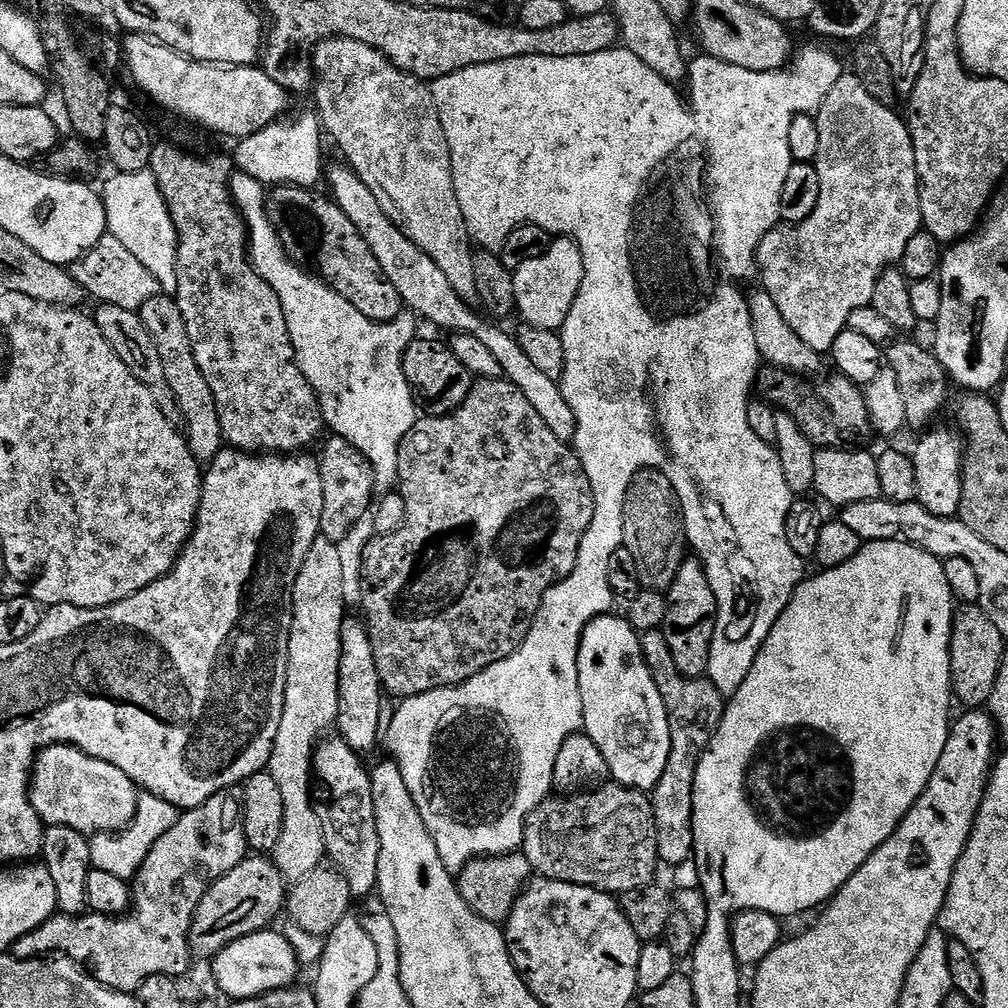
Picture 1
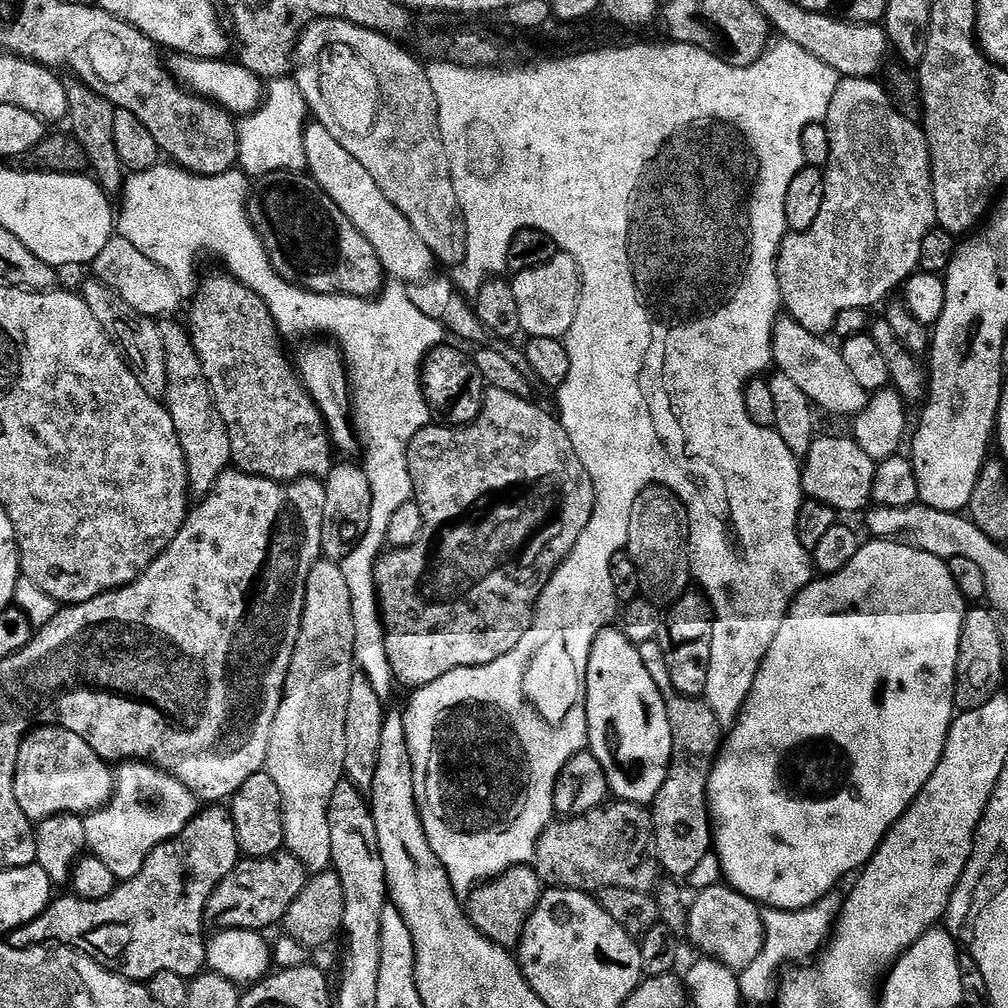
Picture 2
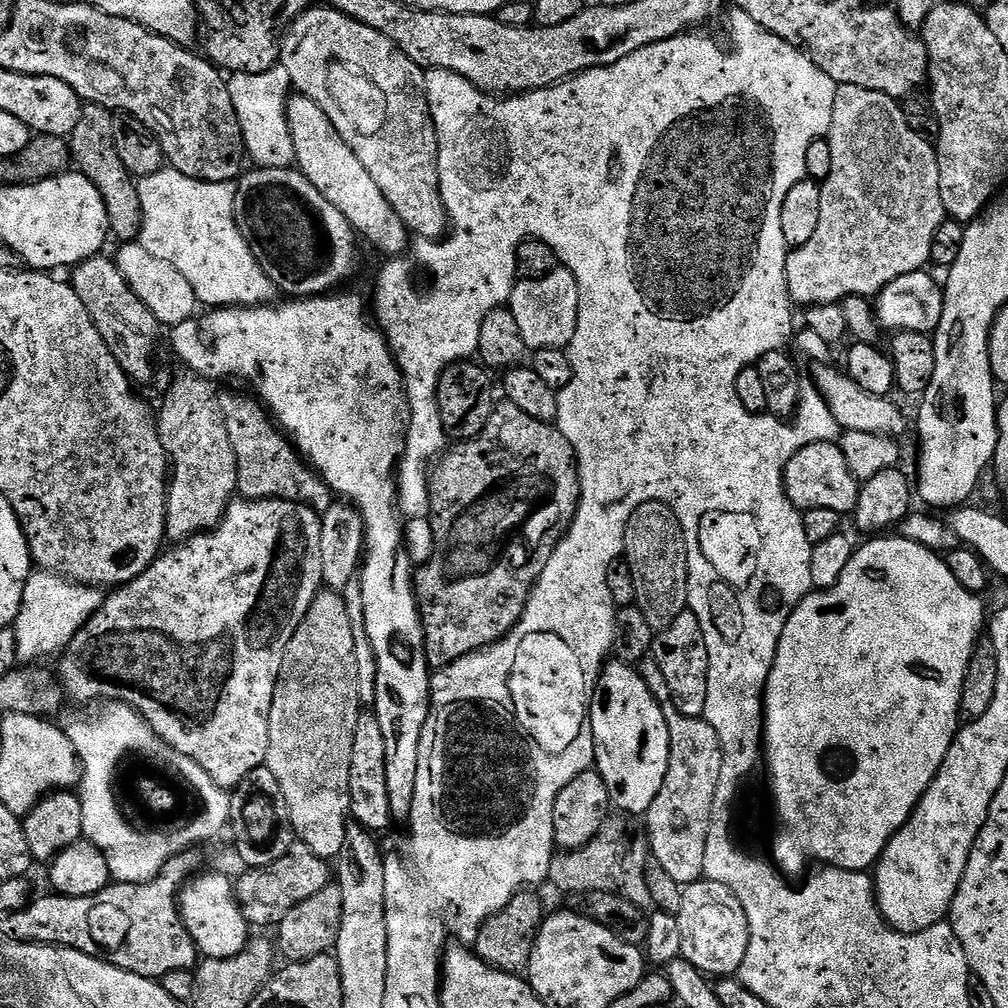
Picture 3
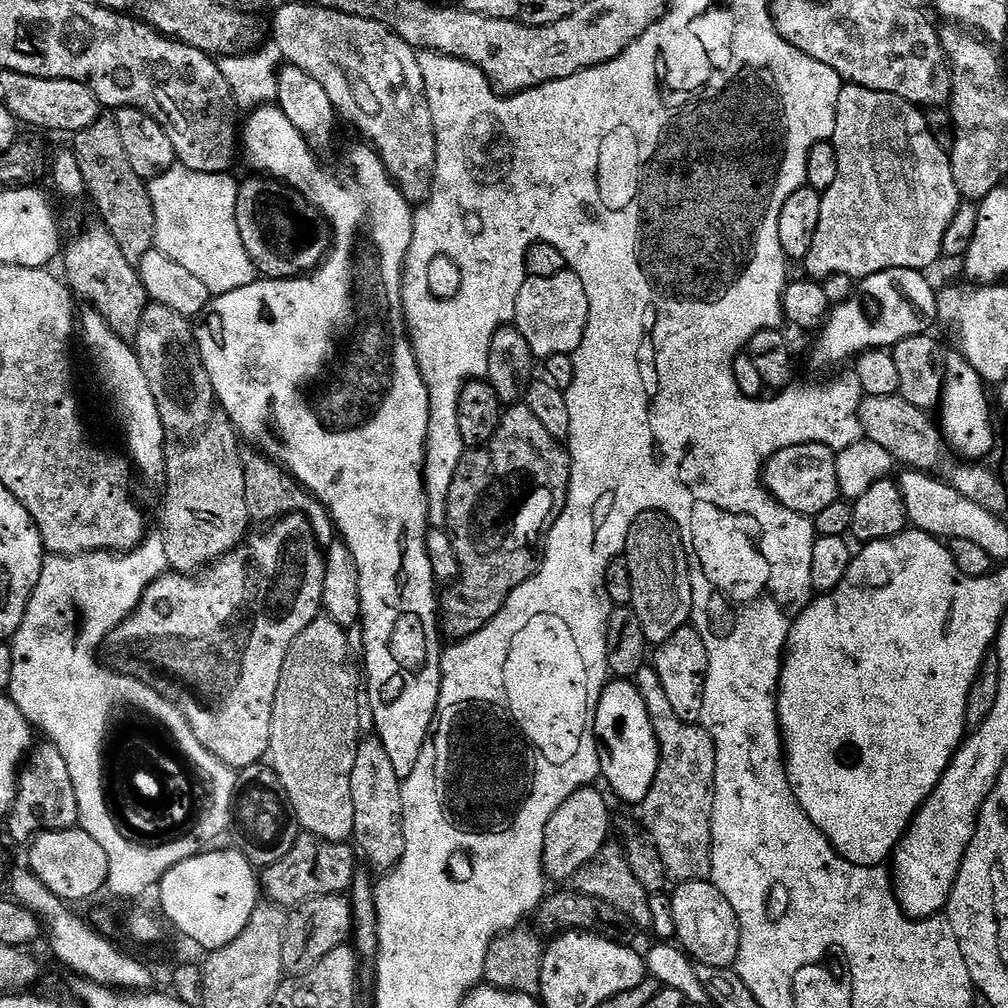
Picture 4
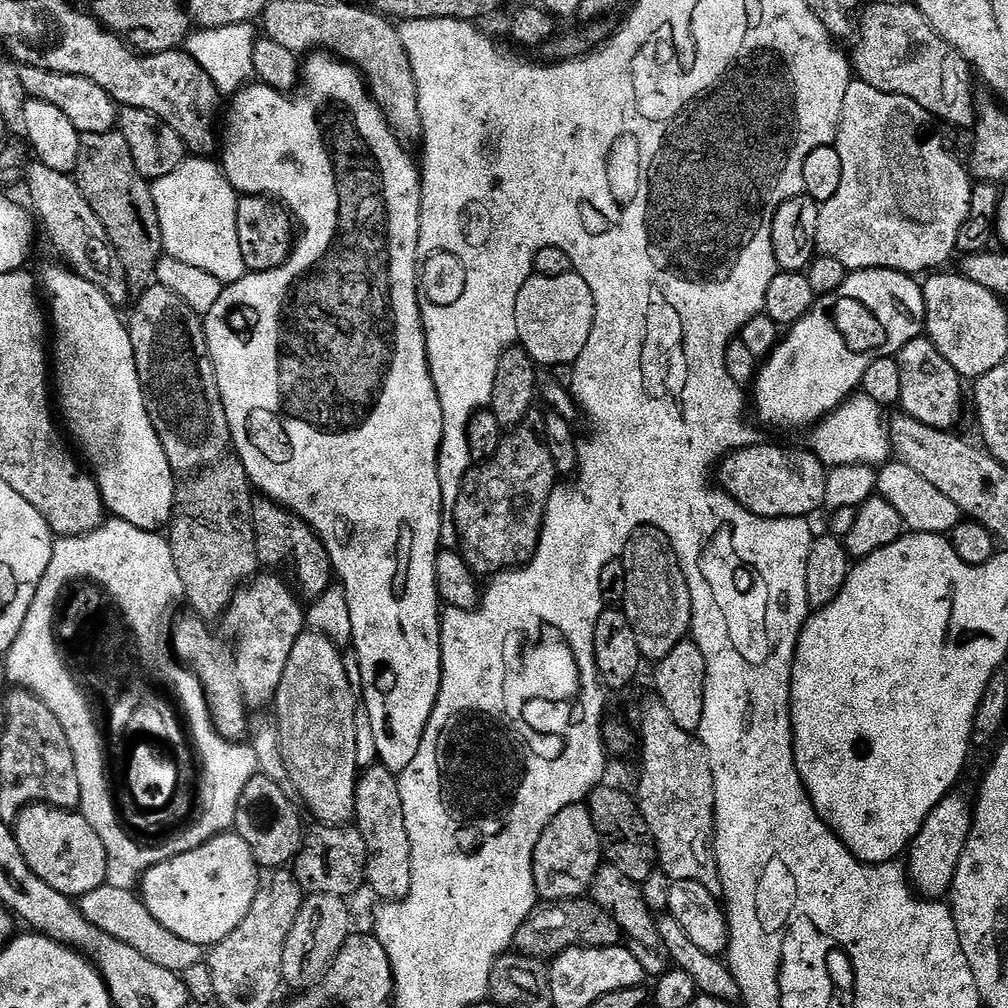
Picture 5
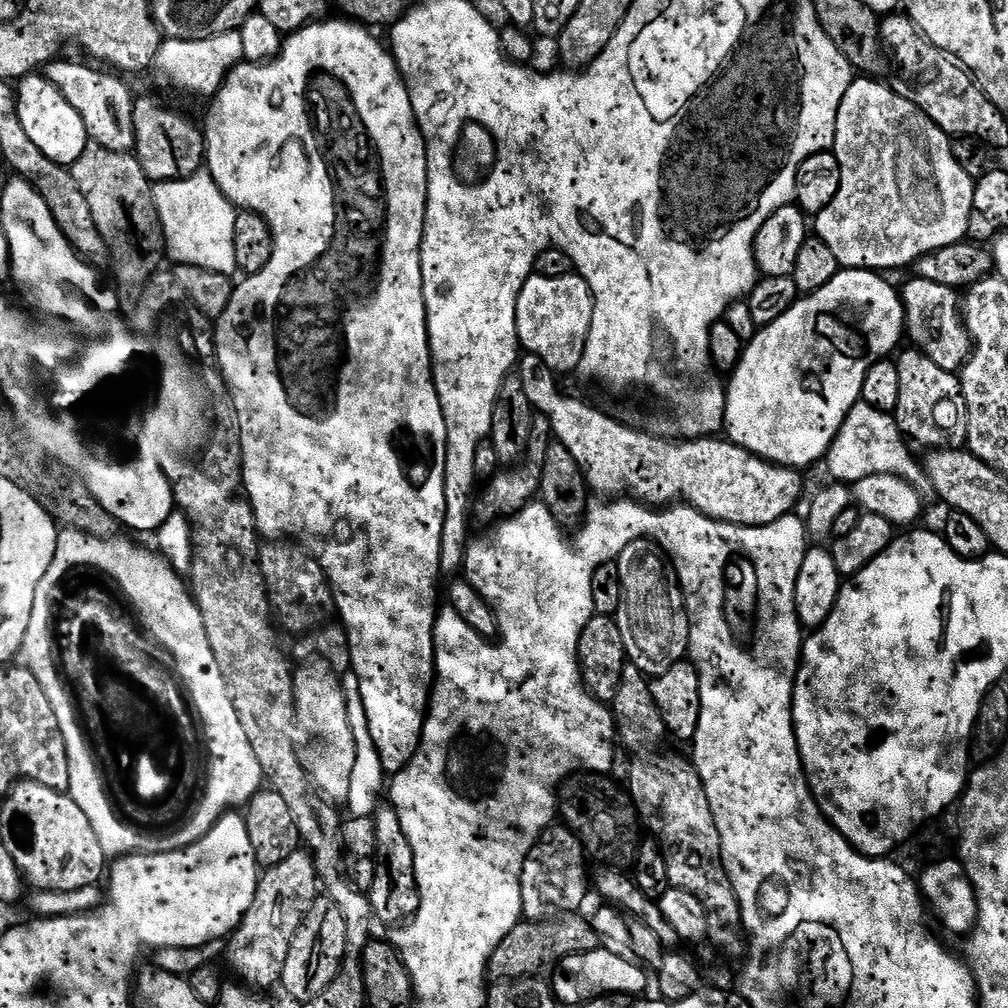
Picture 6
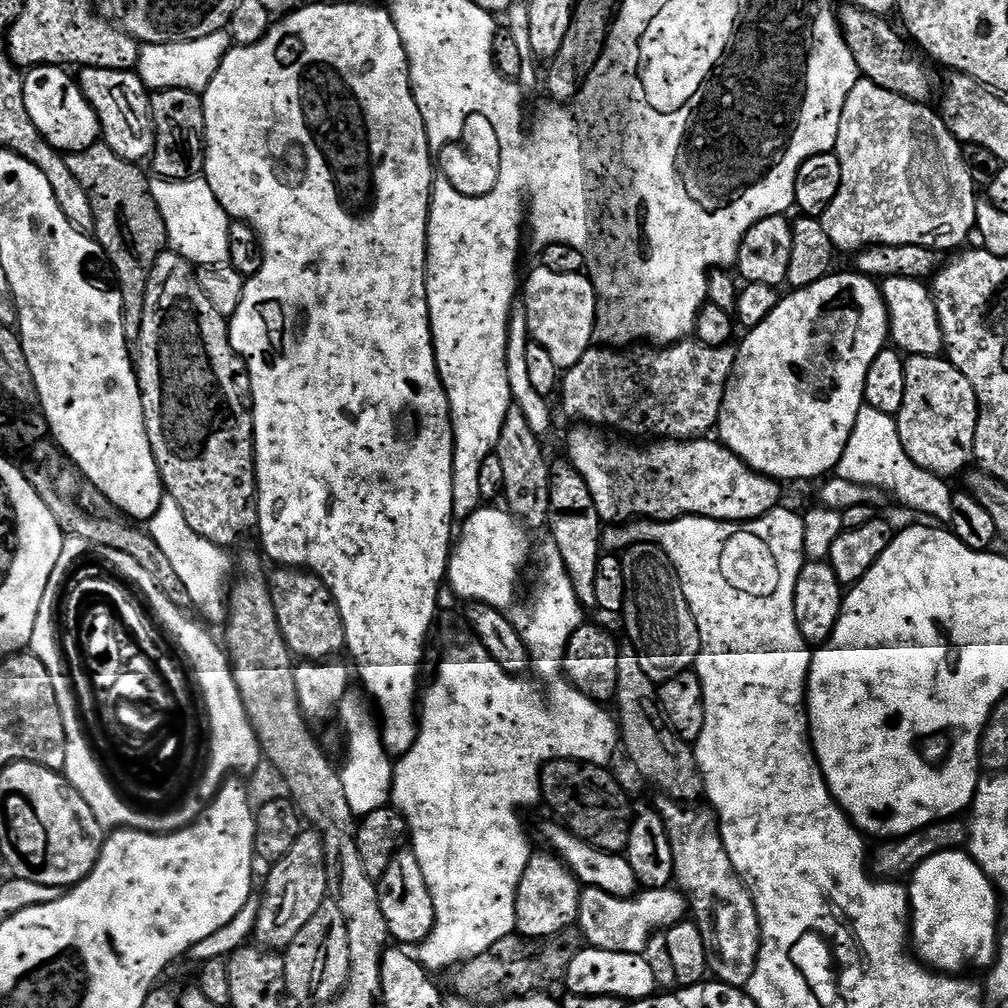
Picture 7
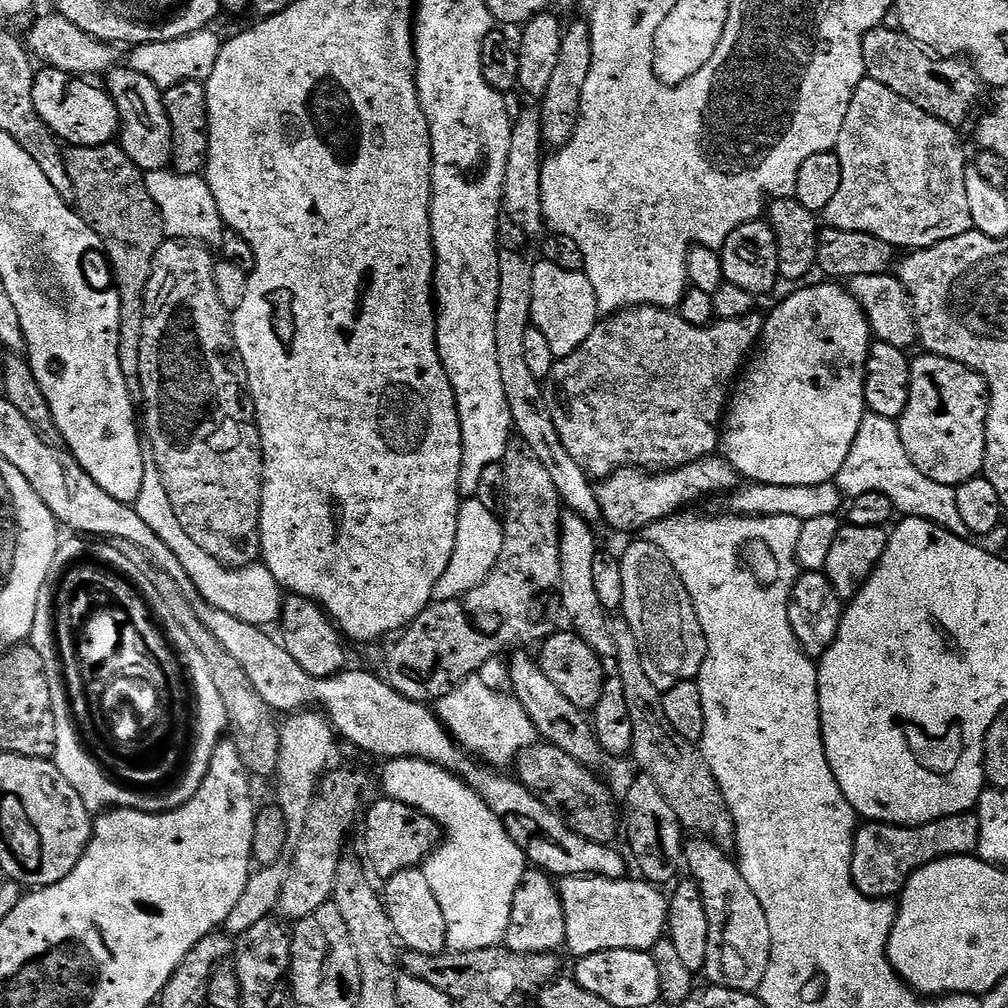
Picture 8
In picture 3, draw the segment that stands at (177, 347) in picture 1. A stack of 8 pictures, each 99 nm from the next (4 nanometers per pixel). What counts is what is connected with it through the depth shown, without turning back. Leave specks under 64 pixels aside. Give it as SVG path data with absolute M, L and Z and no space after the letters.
M197 372L181 373L169 386L156 421L170 461L164 531L172 542L186 541L199 532L211 532L238 492L238 466L234 446L230 446L230 434L226 434L217 385Z

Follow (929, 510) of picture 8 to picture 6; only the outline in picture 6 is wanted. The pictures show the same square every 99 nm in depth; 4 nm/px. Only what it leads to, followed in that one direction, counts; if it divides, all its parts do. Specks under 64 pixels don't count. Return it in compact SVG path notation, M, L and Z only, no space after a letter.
M863 402L855 404L842 430L836 435L835 444L844 444L844 460L852 460L852 472L860 472L860 480L874 474L890 474L901 476L915 488L924 490L929 487L930 481L925 469L916 465L916 460L908 449L909 441L897 426L895 415L879 412L874 406Z

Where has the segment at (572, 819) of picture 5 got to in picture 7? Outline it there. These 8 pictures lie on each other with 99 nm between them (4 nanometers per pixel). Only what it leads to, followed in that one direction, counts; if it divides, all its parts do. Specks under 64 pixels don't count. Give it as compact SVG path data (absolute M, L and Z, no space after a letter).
M543 851L529 858L516 895L516 932L533 940L569 931L580 915L580 881L559 856Z

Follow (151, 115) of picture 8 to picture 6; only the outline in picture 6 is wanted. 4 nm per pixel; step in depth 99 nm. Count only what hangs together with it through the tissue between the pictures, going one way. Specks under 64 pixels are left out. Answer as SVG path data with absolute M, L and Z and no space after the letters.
M57 58L51 64L45 64L42 69L43 75L59 86L64 91L64 97L82 114L82 120L86 122L86 130L93 141L101 144L106 150L131 153L136 147L134 126L136 105L131 90L120 81L123 79L119 75L111 71L101 70L91 63L71 64L64 59Z

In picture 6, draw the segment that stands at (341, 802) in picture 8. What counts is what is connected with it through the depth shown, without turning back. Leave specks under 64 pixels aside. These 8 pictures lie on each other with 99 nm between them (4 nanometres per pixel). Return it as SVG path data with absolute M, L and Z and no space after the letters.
M308 850L290 854L286 862L278 862L278 866L267 869L261 875L250 910L227 941L228 960L233 970L241 976L241 981L249 980L244 982L268 988L283 977L286 954L290 954L290 942L294 934L298 934L304 916L316 905L316 888L318 892L316 861Z

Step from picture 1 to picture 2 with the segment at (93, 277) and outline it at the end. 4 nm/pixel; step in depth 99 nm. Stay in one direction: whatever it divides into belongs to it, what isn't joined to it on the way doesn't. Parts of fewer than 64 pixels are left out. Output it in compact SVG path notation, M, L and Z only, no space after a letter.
M119 234L113 235L106 242L102 254L98 254L98 258L92 261L90 271L95 279L114 290L118 298L126 302L126 306L134 306L134 310L138 310L138 314L143 316L168 318L176 314L172 312L178 311L182 303L178 286L174 286L174 278L170 278L170 274L166 274L162 266L150 262L150 258L146 258L140 250L134 250L134 246L130 246L130 242L126 242L126 238Z

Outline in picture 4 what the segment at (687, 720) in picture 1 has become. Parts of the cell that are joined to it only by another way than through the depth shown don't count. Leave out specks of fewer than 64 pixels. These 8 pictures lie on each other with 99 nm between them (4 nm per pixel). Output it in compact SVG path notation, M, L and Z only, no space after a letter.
M645 666L638 670L634 683L646 702L646 714L654 726L656 741L660 747L660 761L654 782L646 794L638 812L644 815L642 827L654 842L662 858L662 866L673 881L706 880L712 875L712 811L714 810L714 778L716 777L716 747L710 734L700 724L687 724L674 714L666 693L662 691L662 682L658 682L656 669Z

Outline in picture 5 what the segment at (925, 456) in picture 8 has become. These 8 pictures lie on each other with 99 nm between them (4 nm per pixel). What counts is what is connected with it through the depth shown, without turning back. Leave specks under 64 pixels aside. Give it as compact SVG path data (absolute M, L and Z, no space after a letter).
M927 338L912 340L898 353L898 359L902 376L899 407L907 415L931 428L955 429L956 419L960 416L962 378L954 370L954 366L950 366L950 362L942 358L942 354Z

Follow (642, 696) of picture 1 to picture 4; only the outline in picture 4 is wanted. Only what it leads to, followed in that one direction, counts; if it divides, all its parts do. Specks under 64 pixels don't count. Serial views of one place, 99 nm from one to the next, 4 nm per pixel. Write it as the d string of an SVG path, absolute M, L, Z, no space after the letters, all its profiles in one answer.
M616 678L605 684L596 707L594 734L596 735L596 749L600 755L600 776L612 787L611 795L613 797L616 795L618 799L625 800L633 806L643 804L656 777L660 761L660 747L656 741L654 726L650 722L650 714L646 714L646 702L642 702L642 694L631 679Z

